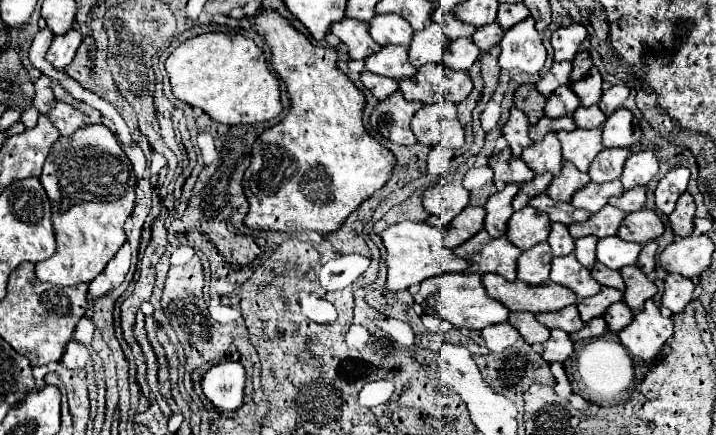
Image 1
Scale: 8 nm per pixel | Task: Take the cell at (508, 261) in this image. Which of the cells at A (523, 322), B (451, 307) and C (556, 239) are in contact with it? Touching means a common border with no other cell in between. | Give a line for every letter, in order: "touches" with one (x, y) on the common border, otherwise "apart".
A: apart
B: touches (476, 272)
C: apart

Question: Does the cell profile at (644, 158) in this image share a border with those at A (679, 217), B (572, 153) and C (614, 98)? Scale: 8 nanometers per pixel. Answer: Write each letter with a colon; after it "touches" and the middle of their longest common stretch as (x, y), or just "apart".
A: apart
B: apart
C: apart

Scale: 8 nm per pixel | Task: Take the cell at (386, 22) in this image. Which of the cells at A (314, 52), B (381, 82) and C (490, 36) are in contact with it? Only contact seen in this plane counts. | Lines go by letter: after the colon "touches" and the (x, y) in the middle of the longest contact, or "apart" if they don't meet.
A: apart
B: apart
C: apart

